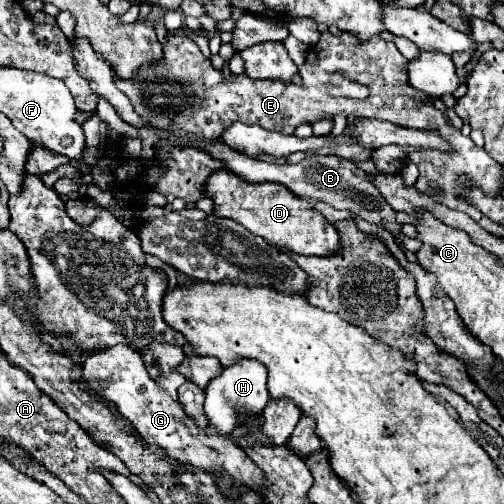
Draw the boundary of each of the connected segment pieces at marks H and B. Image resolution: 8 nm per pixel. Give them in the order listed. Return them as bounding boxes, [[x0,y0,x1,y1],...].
[[206,362,268,436],[180,142,402,238]]

